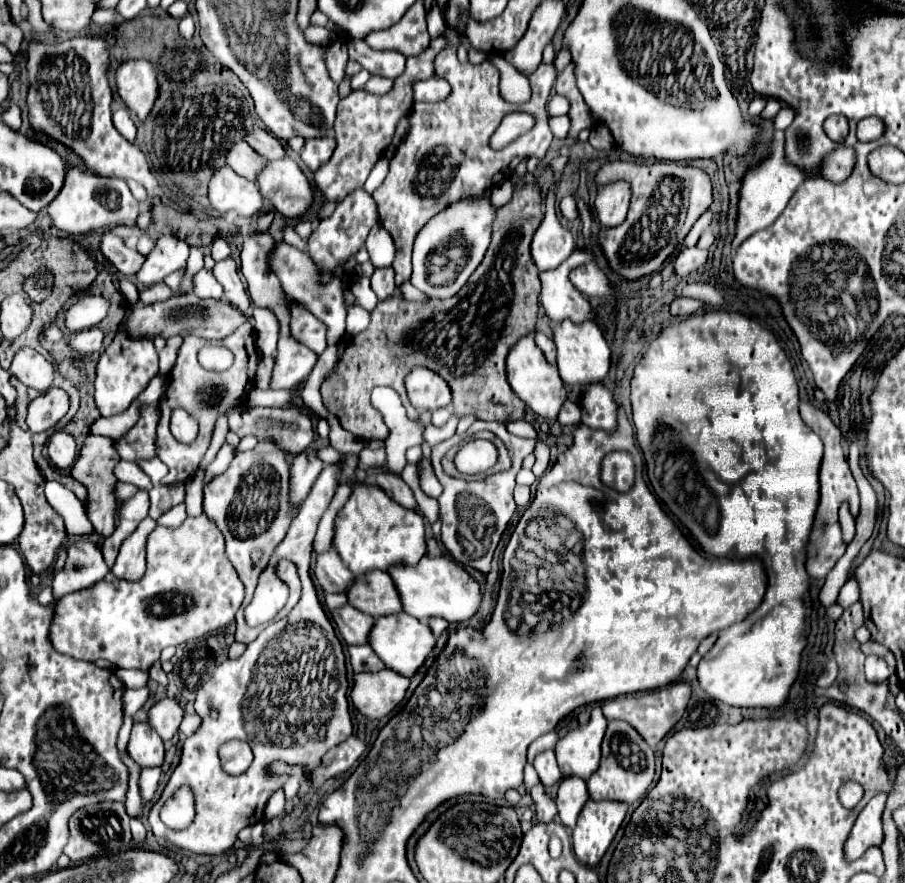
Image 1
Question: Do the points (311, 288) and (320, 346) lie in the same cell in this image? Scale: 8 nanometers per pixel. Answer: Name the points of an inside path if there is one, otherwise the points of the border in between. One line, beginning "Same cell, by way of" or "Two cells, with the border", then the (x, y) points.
Two cells, with the border (291, 301), (303, 302), (303, 305), (306, 305), (306, 308), (317, 319), (325, 323), (328, 346)

